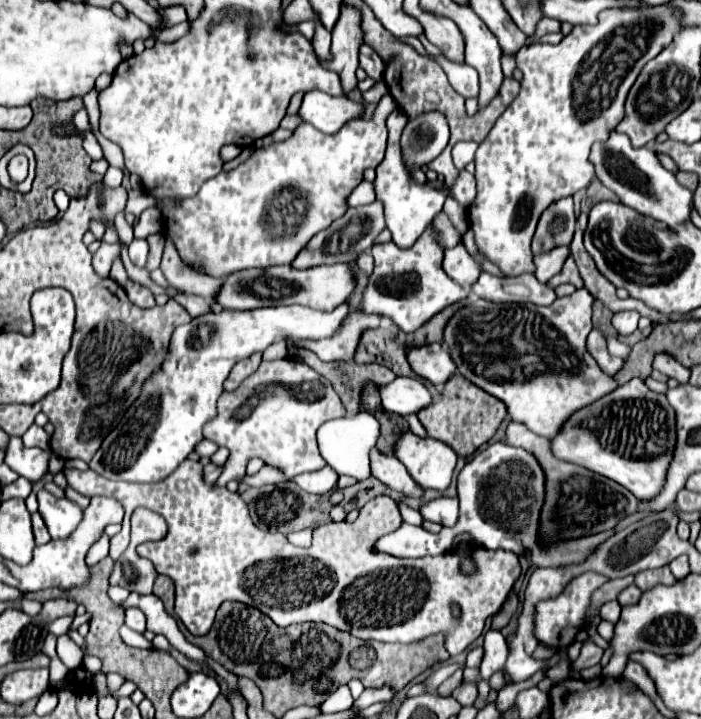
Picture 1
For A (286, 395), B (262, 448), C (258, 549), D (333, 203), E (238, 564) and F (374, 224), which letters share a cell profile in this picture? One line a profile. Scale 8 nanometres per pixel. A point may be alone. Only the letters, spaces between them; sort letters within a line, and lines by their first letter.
A B
C E
D
F

